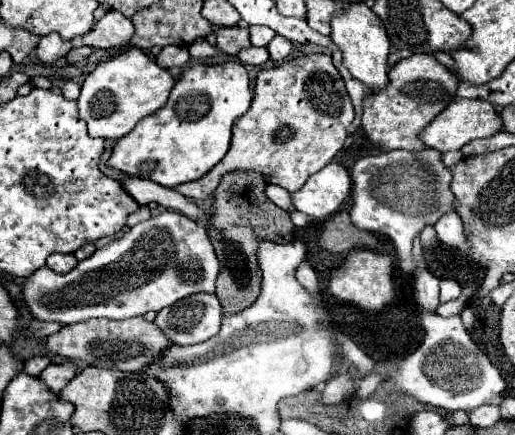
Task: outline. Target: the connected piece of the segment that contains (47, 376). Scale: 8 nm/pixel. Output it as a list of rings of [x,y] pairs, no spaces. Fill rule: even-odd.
[[[65,363],[65,365],[49,365],[47,369],[41,371],[39,379],[49,387],[49,391],[53,395],[57,395],[77,373],[77,367],[73,363]]]

